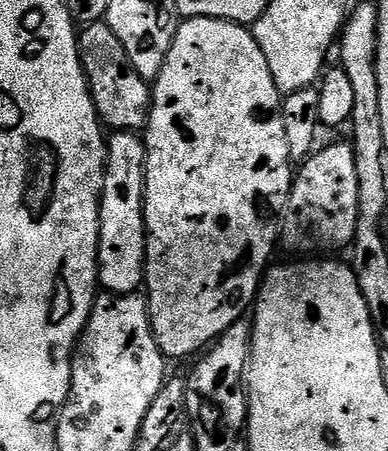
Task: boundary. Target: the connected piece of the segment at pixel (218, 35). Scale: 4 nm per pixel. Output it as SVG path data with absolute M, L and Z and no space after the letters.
M204 16L184 19L173 38L173 46L165 58L161 74L153 81L151 113L145 129L147 146L147 173L143 179L143 217L147 227L145 295L147 307L151 310L151 329L157 338L157 346L163 351L164 356L174 358L174 356L191 356L194 352L202 353L208 345L219 339L222 332L229 330L233 322L244 319L254 305L264 275L272 263L270 260L275 252L275 244L277 248L281 240L283 211L287 209L287 199L291 193L293 161L287 131L289 125L283 119L281 94L273 82L273 74L269 74L269 62L265 62L265 54L261 54L261 46L257 46L254 35L244 25L232 24L230 20L214 20Z

